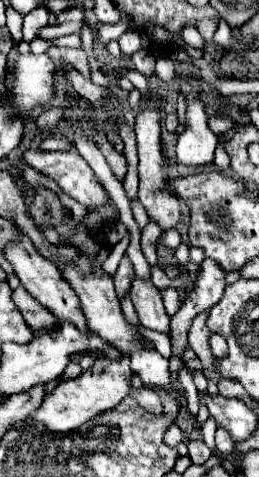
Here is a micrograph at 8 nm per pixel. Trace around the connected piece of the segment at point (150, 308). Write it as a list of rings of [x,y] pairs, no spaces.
[[[133,277],[129,295],[131,295],[131,301],[135,305],[135,311],[143,327],[169,333],[169,315],[165,313],[161,293],[151,283],[151,279]]]

